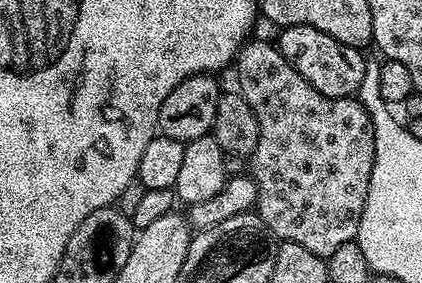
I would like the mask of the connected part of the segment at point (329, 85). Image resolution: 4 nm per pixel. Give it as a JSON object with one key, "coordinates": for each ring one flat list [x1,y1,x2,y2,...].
{"coordinates":[[287,26,276,38,278,51,286,57,288,64,316,88,329,98,348,98,357,95,360,84,366,75,367,59,362,58,363,51,356,46,340,44,332,36,320,32,311,26]]}

